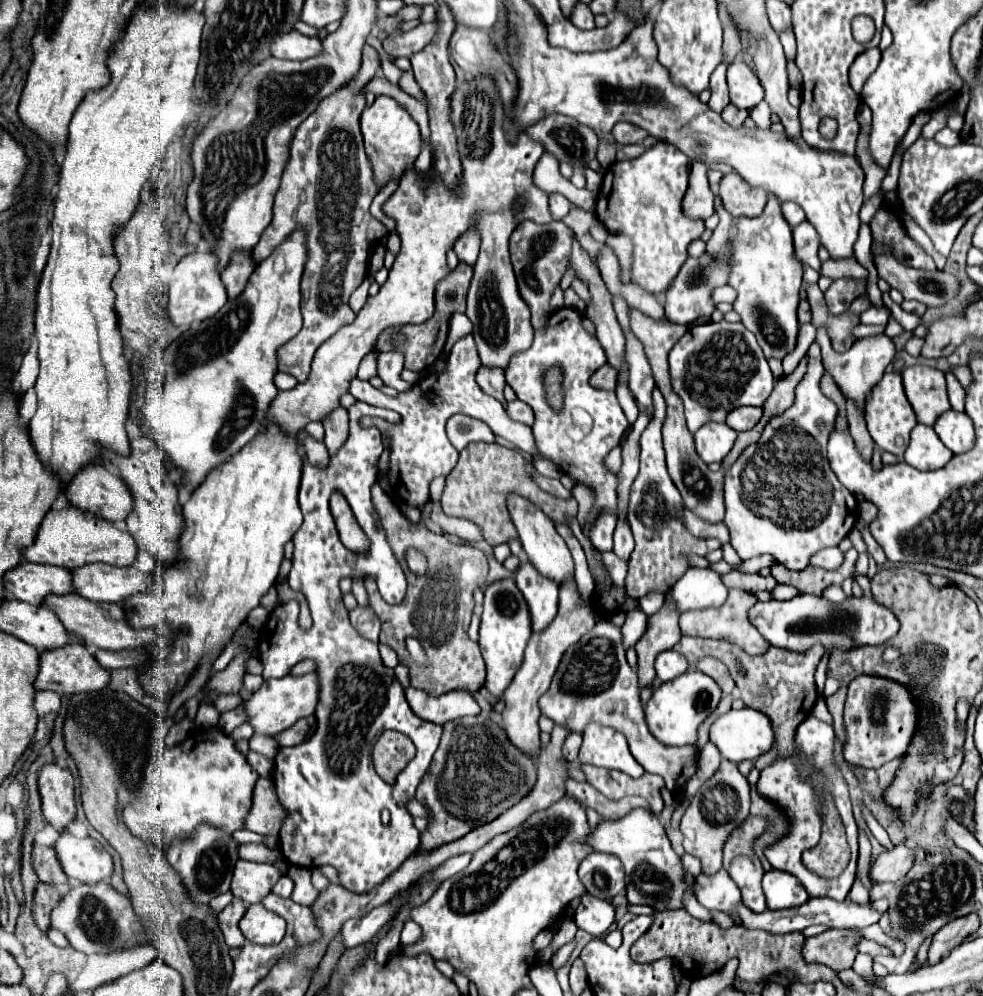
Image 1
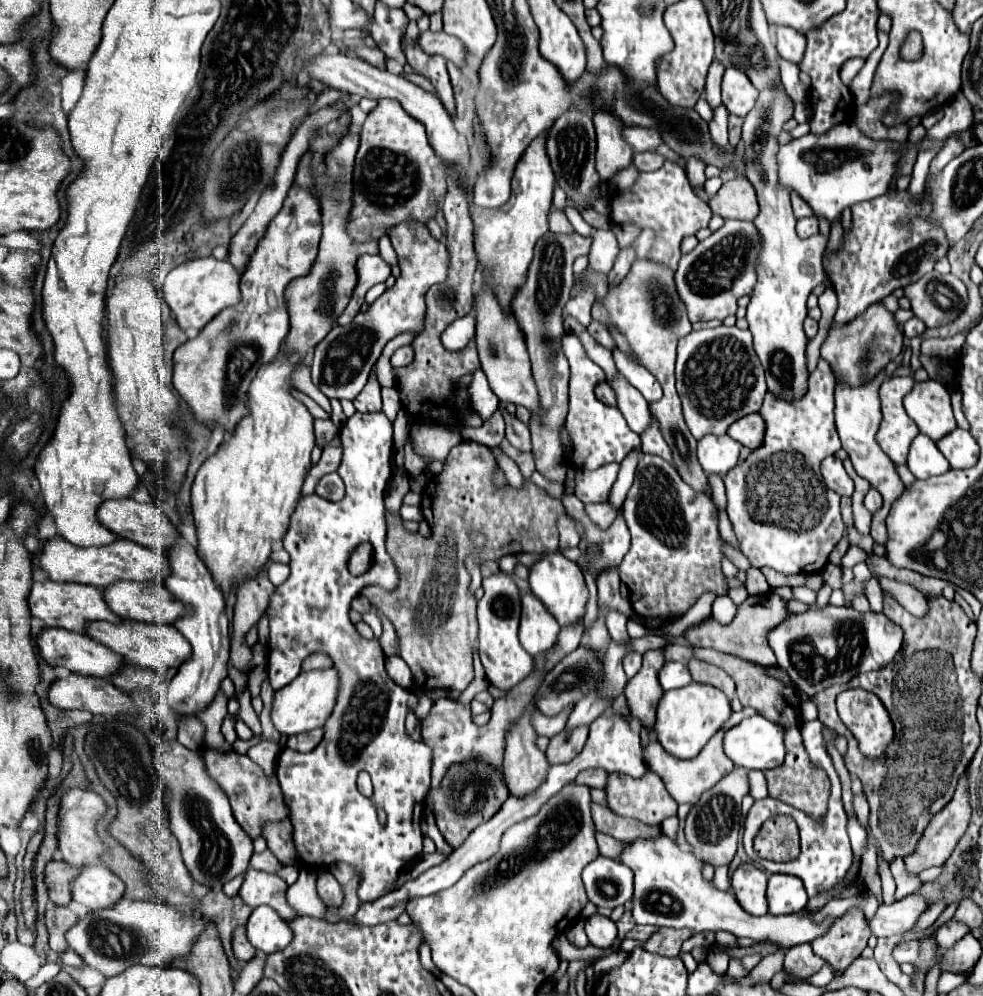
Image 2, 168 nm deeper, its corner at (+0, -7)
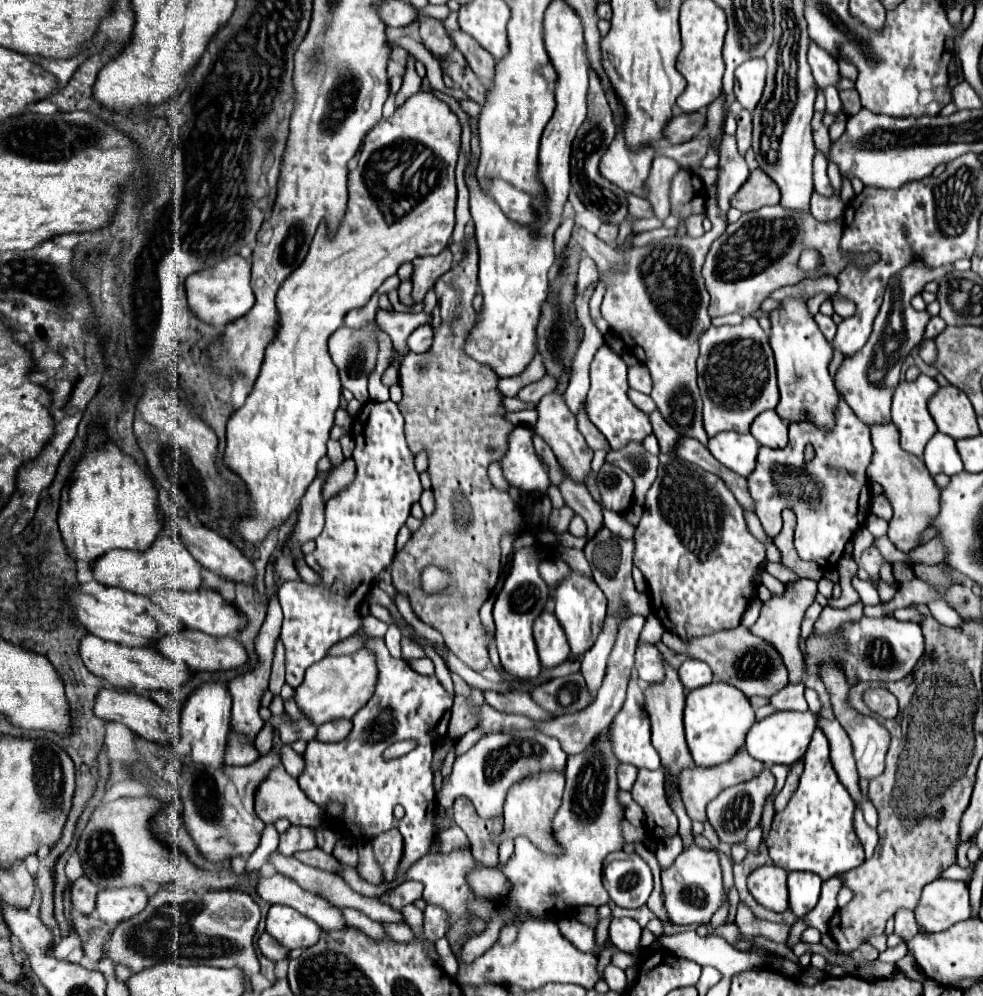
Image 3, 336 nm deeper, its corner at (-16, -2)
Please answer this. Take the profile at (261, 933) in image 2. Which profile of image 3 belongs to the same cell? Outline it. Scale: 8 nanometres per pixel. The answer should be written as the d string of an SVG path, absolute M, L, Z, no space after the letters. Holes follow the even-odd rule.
M272 904L266 916L266 932L288 950L316 944L322 928L286 904Z

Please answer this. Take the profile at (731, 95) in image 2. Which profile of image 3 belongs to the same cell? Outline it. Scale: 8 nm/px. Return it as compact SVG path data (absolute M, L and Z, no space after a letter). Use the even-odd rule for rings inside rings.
M748 60L736 68L734 94L736 100L746 108L754 110L762 98L762 90L766 84L766 60Z

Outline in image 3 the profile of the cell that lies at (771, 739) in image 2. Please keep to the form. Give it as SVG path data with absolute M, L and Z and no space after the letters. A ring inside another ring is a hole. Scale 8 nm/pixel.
M812 710L806 712L774 712L768 718L756 722L746 736L746 750L752 758L764 762L764 764L794 764L798 762L808 744L810 744L810 736L814 732L814 728L818 726L818 714L814 714Z

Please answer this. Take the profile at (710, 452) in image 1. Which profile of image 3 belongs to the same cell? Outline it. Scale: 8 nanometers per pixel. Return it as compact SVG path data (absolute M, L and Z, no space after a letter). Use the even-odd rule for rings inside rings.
M720 432L720 436L708 440L708 450L712 456L740 476L748 476L752 472L758 448L760 444L752 434Z

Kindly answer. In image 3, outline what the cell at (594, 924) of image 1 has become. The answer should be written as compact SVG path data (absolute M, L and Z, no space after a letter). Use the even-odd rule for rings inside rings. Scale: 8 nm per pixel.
M614 918L610 922L610 942L622 952L636 952L642 928L632 918Z

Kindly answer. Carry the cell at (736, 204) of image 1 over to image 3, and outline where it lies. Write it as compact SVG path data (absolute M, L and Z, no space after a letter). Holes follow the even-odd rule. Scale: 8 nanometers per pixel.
M756 168L750 178L742 184L742 188L732 196L730 206L740 212L760 210L762 206L774 206L780 202L780 192L772 178L768 178L760 168Z

